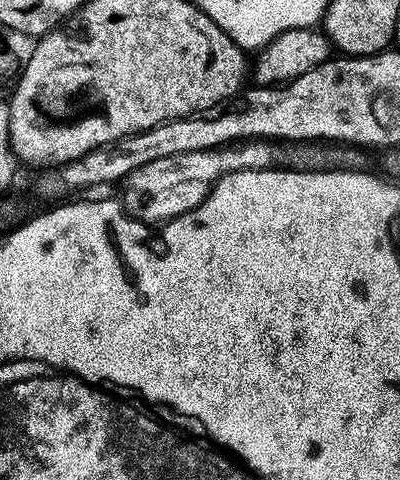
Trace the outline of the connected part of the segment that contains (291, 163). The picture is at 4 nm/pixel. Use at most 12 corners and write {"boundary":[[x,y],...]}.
{"boundary":[[237,141],[139,165],[119,195],[133,217],[194,211],[225,175],[284,164],[366,166],[353,145]]}

